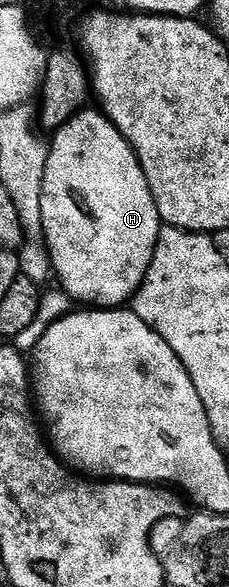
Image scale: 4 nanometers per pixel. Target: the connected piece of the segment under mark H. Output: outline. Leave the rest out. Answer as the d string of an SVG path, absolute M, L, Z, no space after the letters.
M100 110L86 111L75 114L49 141L40 214L62 291L79 305L118 310L125 300L133 301L144 282L164 225L130 143Z

